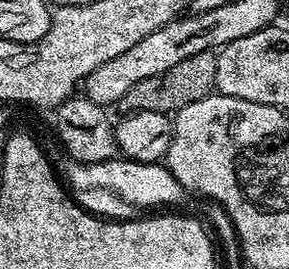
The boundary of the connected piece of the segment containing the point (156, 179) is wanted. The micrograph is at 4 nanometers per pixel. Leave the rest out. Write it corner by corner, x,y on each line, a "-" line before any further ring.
115,156
103,162
78,162
72,157
67,157
65,161
61,173
65,181
78,192
84,189
108,189
137,208
143,208
143,206
174,208
177,207
174,206
177,202
188,198
188,191
180,185
176,176
172,176
172,172
166,169
165,165
157,162
132,162
121,156

